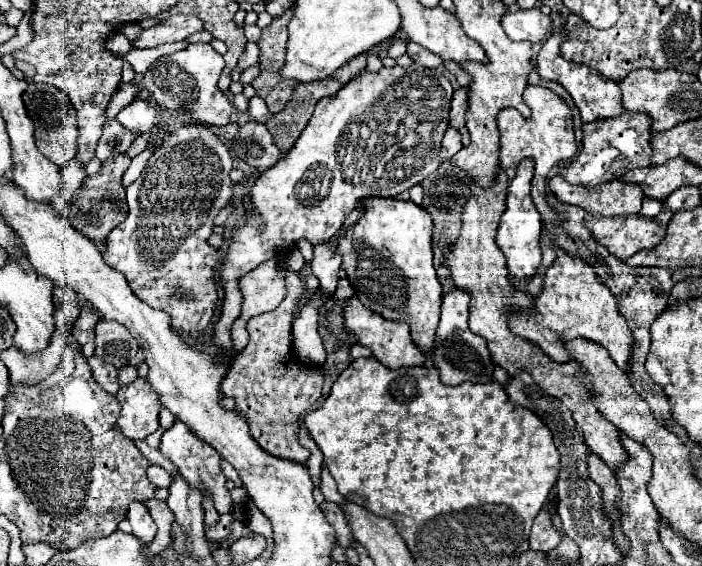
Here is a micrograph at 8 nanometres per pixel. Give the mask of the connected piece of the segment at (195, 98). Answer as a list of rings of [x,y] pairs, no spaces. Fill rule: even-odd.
[[[193,43],[187,45],[183,51],[163,55],[157,61],[153,61],[151,67],[145,71],[141,85],[161,109],[167,109],[171,113],[189,111],[193,119],[201,123],[223,127],[229,123],[233,105],[217,87],[221,71],[223,71],[223,57],[209,43]]]

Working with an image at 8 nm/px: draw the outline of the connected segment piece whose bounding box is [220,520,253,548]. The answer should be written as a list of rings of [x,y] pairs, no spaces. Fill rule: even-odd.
[[[235,520],[232,525],[232,531],[230,536],[227,539],[221,541],[220,545],[223,548],[228,548],[233,542],[238,540],[240,537],[247,537],[252,534],[253,533],[249,531],[248,527],[244,523]]]

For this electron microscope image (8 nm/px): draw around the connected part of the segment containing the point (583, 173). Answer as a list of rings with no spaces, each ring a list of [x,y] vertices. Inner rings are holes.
[[[623,113],[617,119],[601,119],[593,123],[585,123],[583,131],[583,149],[581,153],[567,165],[559,169],[559,175],[573,185],[595,187],[613,179],[619,179],[629,169],[649,167],[651,163],[651,131],[649,131],[649,115],[645,113]]]

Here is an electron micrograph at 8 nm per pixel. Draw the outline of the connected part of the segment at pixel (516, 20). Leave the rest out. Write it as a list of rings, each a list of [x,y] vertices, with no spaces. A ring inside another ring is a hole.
[[[537,7],[519,9],[517,13],[507,11],[503,15],[503,29],[513,41],[529,41],[541,43],[549,37],[553,29],[553,21],[549,15],[543,15]]]

